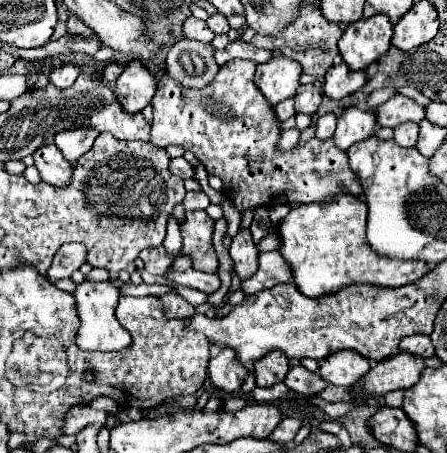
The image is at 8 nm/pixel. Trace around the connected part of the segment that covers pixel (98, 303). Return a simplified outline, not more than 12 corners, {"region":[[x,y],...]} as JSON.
{"region":[[84,280],[74,290],[82,350],[118,352],[130,334],[114,316],[120,290]]}

